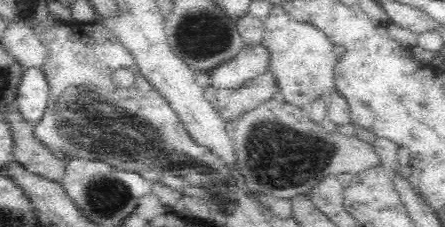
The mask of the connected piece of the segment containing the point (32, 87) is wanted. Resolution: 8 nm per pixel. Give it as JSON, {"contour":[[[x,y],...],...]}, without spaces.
{"contour":[[[38,68],[22,70],[22,78],[16,88],[16,106],[22,118],[32,126],[40,126],[44,122],[48,104],[50,90],[42,72],[38,72]]]}

